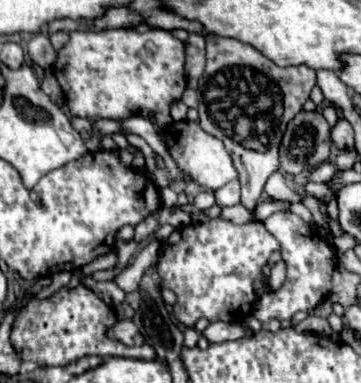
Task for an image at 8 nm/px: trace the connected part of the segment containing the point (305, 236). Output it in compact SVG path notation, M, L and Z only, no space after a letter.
M277 212L265 220L265 228L279 240L281 256L287 266L287 278L277 292L263 294L255 306L253 316L267 324L271 318L277 320L291 320L295 312L311 312L319 302L323 302L331 290L331 274L337 266L335 252L331 250L329 242L321 238L311 226L307 226L297 214L291 212Z

